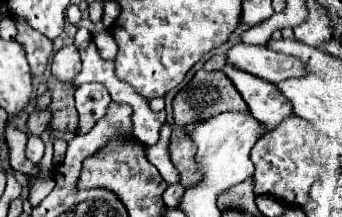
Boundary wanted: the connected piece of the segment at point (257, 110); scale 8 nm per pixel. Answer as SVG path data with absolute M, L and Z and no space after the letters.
M235 66L224 69L224 73L241 92L249 112L259 122L263 122L269 130L273 130L277 122L281 122L281 118L287 118L293 114L293 110L289 110L289 100L277 90L275 84L265 82Z

